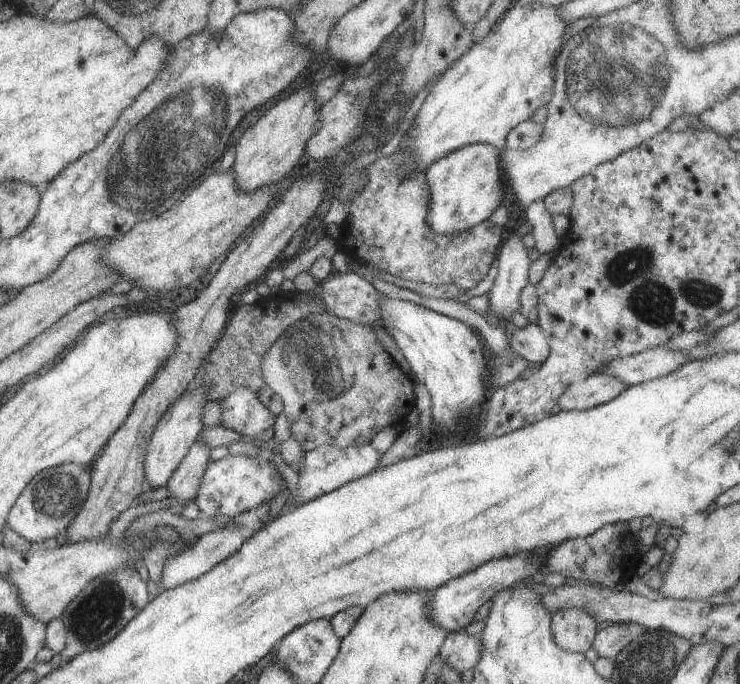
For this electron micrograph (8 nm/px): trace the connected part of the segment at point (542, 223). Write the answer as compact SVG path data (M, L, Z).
M542 199L530 202L524 211L530 234L535 241L534 247L543 254L553 252L558 246L559 238L555 235L551 224L551 215L547 212Z

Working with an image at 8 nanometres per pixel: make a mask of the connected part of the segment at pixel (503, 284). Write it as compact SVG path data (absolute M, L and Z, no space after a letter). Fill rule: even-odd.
M515 230L499 246L497 274L490 288L488 306L499 317L500 322L510 320L510 314L519 310L519 291L527 284L527 257L525 244Z

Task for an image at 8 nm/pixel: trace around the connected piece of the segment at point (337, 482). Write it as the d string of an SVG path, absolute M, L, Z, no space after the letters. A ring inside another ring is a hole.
M370 444L337 448L321 445L305 452L302 472L298 475L297 504L305 503L319 495L331 492L352 480L375 470L380 454Z

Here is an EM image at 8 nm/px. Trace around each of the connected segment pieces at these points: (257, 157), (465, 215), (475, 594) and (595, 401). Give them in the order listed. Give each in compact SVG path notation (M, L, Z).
M302 86L290 96L279 101L235 142L235 158L232 164L236 185L245 192L253 192L260 186L279 182L304 156L306 140L321 126L320 106L311 86Z
M471 143L435 159L424 175L430 194L426 221L433 233L452 235L488 220L497 206L508 202L499 164L499 150L487 143Z
M517 553L508 557L491 559L473 570L457 575L433 590L432 598L428 601L428 619L444 628L448 633L463 630L472 622L473 614L479 606L483 606L497 591L520 583L525 578L531 579L534 572L544 572L544 566L538 557L528 553Z
M595 373L582 381L569 383L556 404L564 411L587 410L614 399L627 387L619 379L607 373Z

